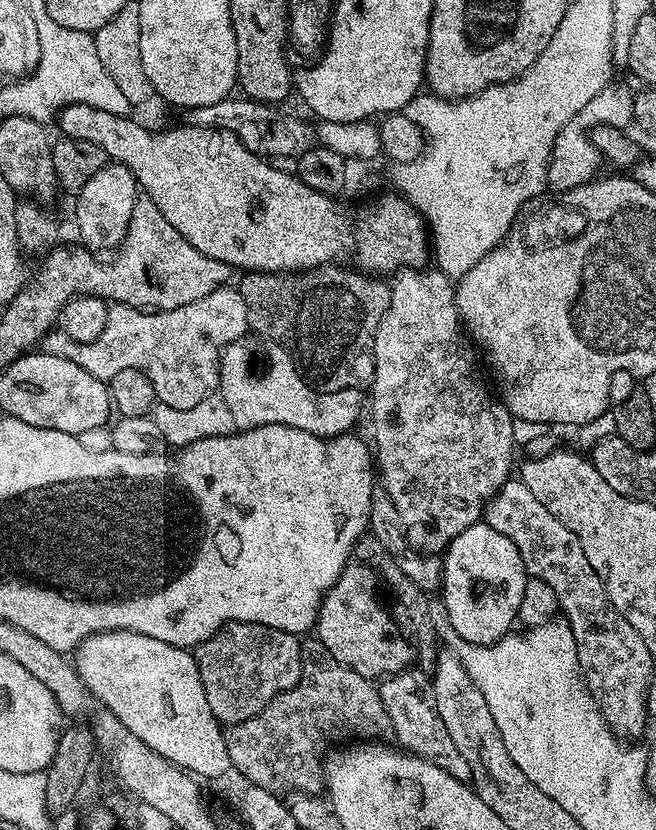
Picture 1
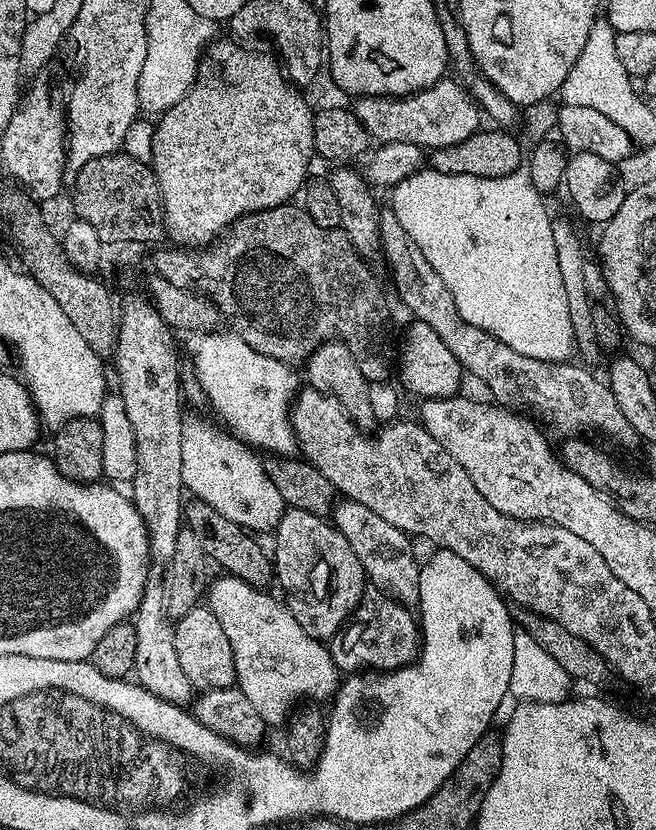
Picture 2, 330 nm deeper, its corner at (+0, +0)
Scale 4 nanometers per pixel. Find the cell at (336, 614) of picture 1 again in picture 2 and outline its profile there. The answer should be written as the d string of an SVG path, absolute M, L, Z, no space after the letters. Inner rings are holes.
M285 507L274 535L274 580L284 591L283 603L306 634L321 642L331 640L364 596L366 579L354 550L332 522L306 510Z

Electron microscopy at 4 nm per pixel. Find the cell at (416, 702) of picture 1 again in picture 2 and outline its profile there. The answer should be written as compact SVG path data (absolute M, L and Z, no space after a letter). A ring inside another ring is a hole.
M388 598L385 601L385 604L377 606L376 613L365 622L360 637L349 648L340 634L327 641L328 653L332 655L337 669L348 674L357 670L393 670L405 668L407 664L415 661L422 643L417 619L407 607L396 600Z

